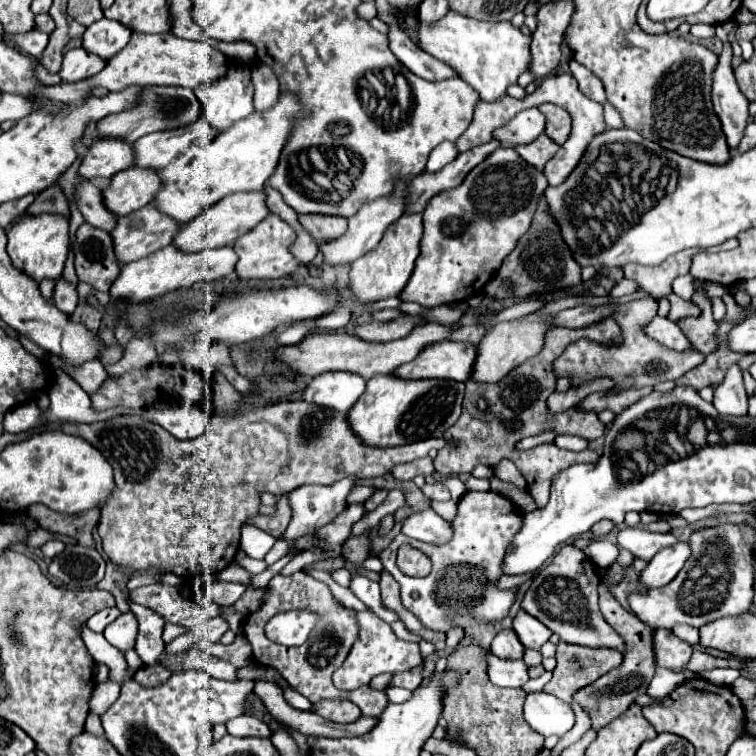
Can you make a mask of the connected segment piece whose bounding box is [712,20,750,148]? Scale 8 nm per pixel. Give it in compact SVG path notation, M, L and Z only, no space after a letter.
M728 20L716 26L716 36L722 40L724 50L720 54L720 60L716 64L716 70L712 74L712 102L714 112L722 124L722 130L726 134L726 142L730 148L736 148L742 140L742 130L750 122L748 116L748 100L744 94L740 94L740 88L736 84L736 78L732 74L732 46L730 46L730 32L738 26L736 20Z

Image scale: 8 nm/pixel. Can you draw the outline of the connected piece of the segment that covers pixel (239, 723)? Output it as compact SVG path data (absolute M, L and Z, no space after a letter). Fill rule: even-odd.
M242 714L238 718L232 718L230 722L226 722L228 734L232 736L258 736L258 738L268 738L272 734L272 730L268 728L266 722L262 722L256 716L250 714Z

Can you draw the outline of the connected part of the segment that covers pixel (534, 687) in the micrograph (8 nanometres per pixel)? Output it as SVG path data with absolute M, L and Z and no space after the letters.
M544 672L544 674L542 674L542 676L538 676L538 678L530 678L530 680L526 682L526 686L522 686L522 690L524 690L526 694L540 692L540 690L544 688L544 684L546 684L550 678L552 678L552 672Z

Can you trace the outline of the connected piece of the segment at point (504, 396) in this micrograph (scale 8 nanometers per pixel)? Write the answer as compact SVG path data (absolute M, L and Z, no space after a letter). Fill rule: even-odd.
M606 318L594 326L570 330L570 328L554 328L546 336L546 346L542 354L528 358L520 366L516 366L508 376L504 376L500 382L486 384L486 382L466 382L466 396L464 396L464 408L460 420L446 430L444 438L456 440L458 446L450 450L440 450L434 460L434 470L440 476L456 476L462 472L472 472L474 466L496 466L496 460L502 460L506 454L512 456L516 442L526 436L540 434L544 430L552 430L556 434L576 434L588 440L596 440L604 434L606 424L598 420L596 412L570 408L560 414L552 414L546 406L546 398L556 390L556 376L552 370L554 360L564 352L564 348L572 342L578 342L580 338L598 342L598 344L618 344L622 342L622 330L616 324L616 320ZM548 374L550 374L550 390L548 390Z

